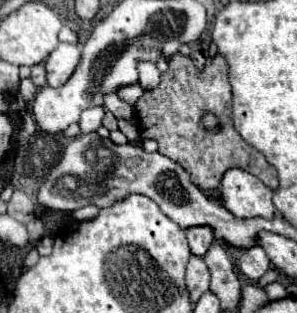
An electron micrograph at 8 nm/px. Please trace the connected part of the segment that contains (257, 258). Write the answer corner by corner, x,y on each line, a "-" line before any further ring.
251,247
247,251
243,251
241,255
241,261
239,261
239,269
245,277
249,277
251,281
257,283
257,279
267,271
271,269
271,261
267,259
265,251
261,247

